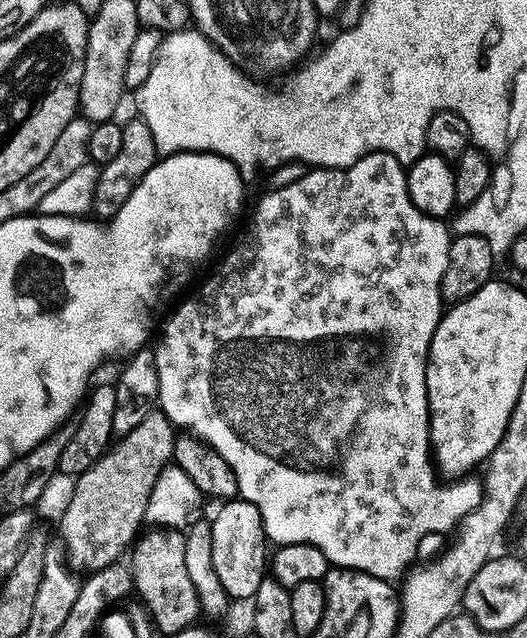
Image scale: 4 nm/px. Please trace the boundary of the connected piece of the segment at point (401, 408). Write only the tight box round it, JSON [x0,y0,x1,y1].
[155,153,483,583]

